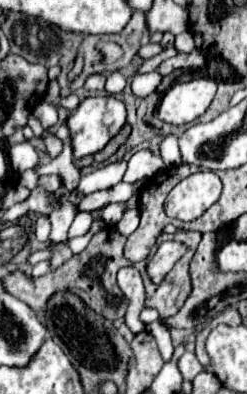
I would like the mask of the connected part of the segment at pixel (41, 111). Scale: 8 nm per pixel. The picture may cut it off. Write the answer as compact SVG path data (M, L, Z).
M41 101L35 109L33 109L33 117L37 117L43 125L43 129L49 129L57 123L57 109L53 105L49 105L47 101Z

